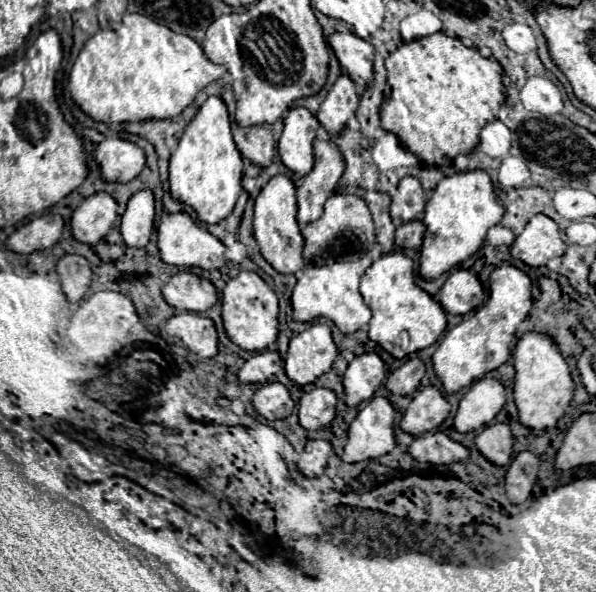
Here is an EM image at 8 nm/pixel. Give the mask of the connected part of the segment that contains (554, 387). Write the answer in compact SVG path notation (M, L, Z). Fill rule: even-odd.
M527 333L515 347L515 405L519 421L529 429L551 429L563 417L565 407L573 399L573 379L569 365L561 357L551 337L543 333Z

